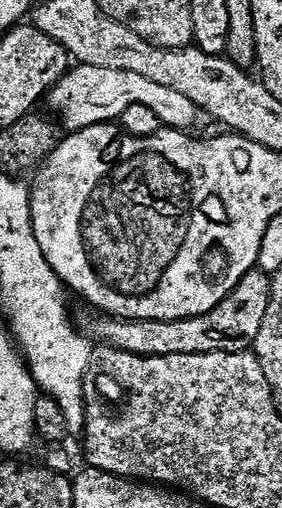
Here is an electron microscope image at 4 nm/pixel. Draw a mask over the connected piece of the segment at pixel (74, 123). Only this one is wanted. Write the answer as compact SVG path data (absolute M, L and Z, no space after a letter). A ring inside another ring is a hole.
M94 65L73 66L48 92L47 103L49 109L53 111L51 114L58 120L59 126L68 133L81 131L99 123L116 123L122 117L122 113L130 109L130 105L147 105L148 108L154 109L154 113L158 113L161 124L173 131L196 133L199 132L196 131L199 127L209 126L210 123L208 114L198 105L194 105L194 101L190 101L190 97L184 96L183 93L178 93L175 89L166 89L166 85L157 85L155 81L149 81L138 73L126 73L122 69L98 69Z

